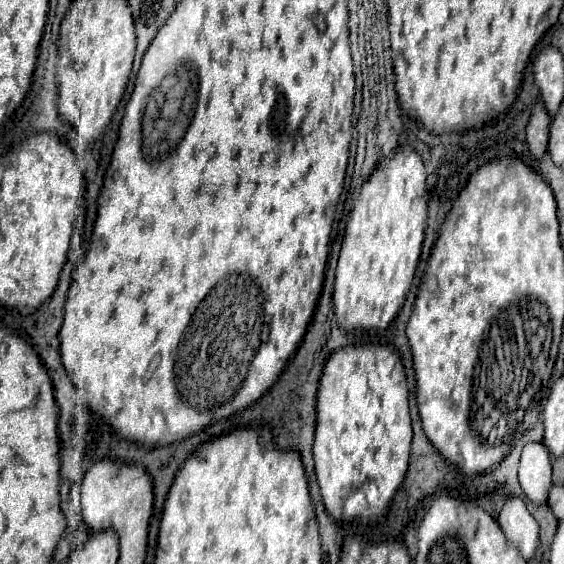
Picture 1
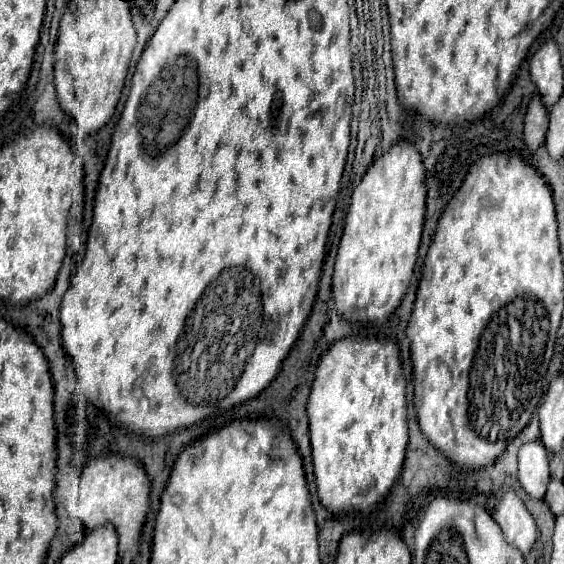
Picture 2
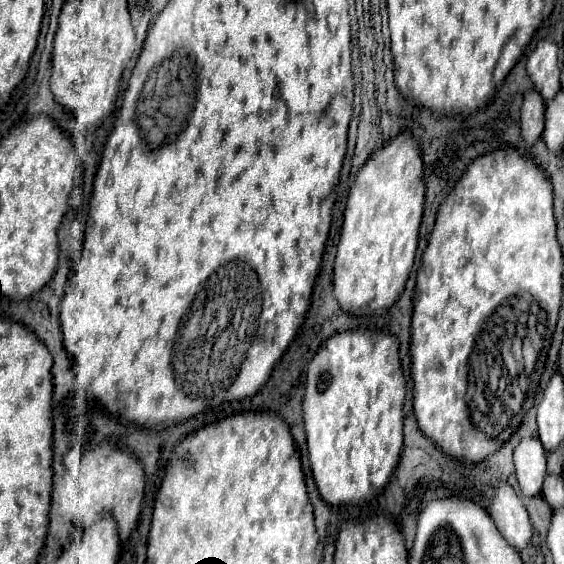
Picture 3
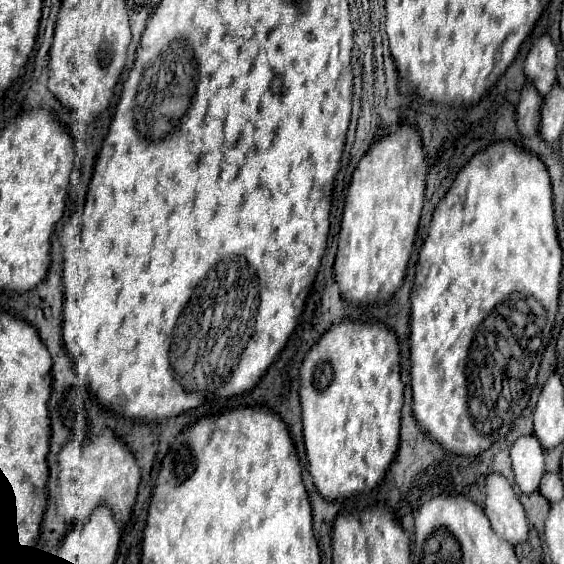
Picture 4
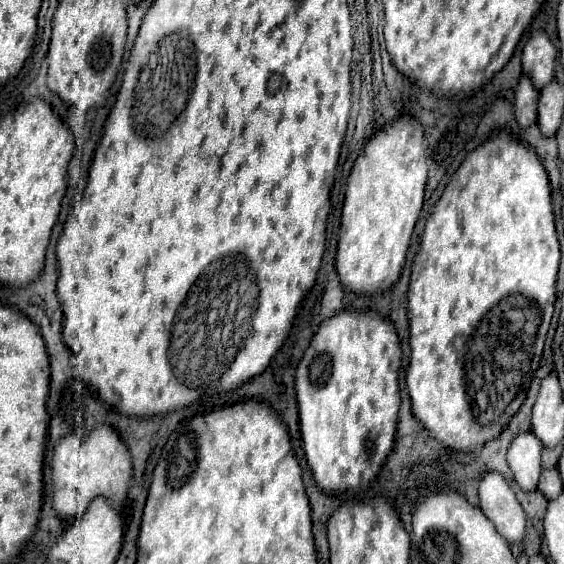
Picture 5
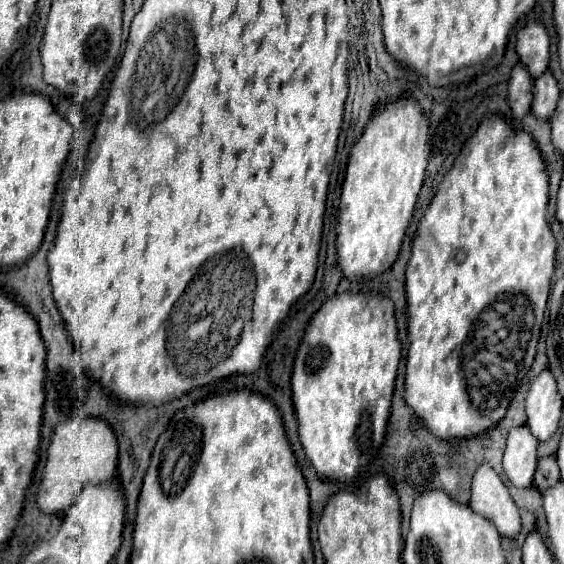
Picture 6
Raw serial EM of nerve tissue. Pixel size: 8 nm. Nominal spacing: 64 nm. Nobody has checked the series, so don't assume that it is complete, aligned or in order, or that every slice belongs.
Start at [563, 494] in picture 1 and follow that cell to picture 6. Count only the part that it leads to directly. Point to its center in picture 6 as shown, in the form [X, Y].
[547, 475]

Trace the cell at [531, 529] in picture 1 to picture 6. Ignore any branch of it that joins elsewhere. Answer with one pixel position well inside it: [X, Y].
[488, 496]

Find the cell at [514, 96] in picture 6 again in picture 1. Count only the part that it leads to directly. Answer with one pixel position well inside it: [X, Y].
[537, 132]

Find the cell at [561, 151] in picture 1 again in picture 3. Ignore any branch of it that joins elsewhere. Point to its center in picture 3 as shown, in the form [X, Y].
[559, 118]

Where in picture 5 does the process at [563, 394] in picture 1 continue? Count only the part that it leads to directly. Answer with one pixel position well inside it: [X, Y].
[550, 412]

